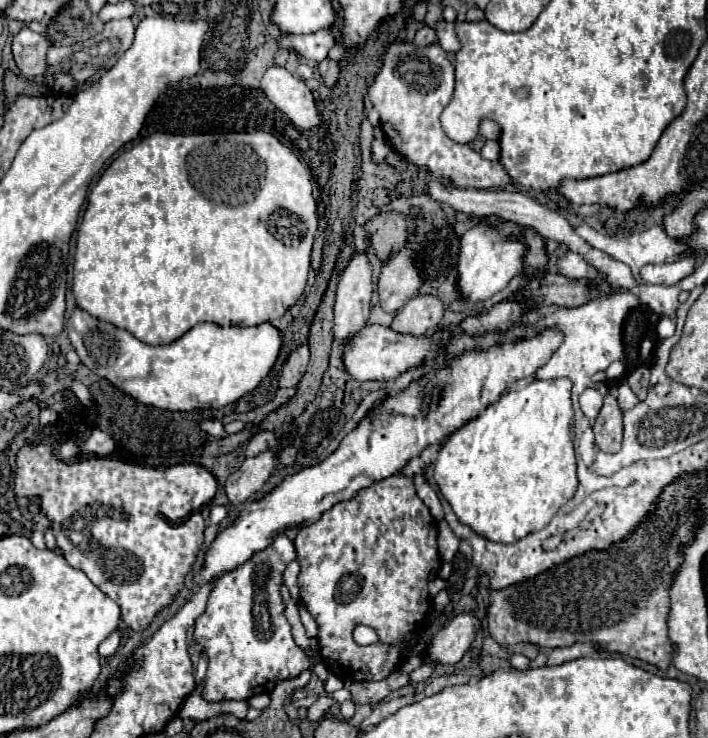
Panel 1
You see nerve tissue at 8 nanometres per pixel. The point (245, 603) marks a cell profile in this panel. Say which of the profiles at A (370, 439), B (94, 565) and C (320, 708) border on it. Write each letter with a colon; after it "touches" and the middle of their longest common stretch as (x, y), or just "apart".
A: touches (249, 557)
B: apart
C: apart

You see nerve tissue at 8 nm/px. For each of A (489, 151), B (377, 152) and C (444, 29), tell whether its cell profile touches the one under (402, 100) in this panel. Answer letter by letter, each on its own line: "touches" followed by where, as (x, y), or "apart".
A: touches (485, 158)
B: touches (389, 143)
C: touches (442, 47)

